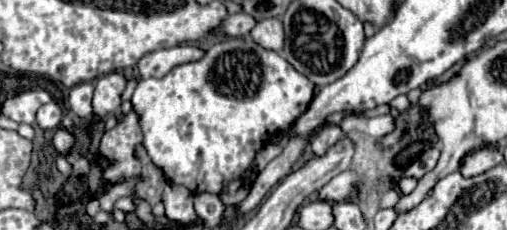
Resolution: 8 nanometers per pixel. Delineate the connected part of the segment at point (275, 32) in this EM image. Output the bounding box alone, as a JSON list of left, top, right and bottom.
[251,17,283,51]

